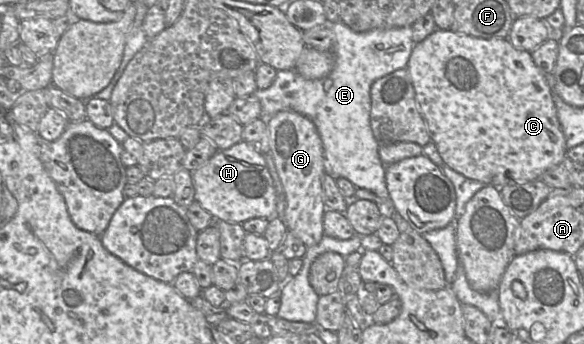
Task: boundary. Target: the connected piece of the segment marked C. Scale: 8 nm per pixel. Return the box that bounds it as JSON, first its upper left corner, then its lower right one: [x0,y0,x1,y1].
[407,28,567,190]

